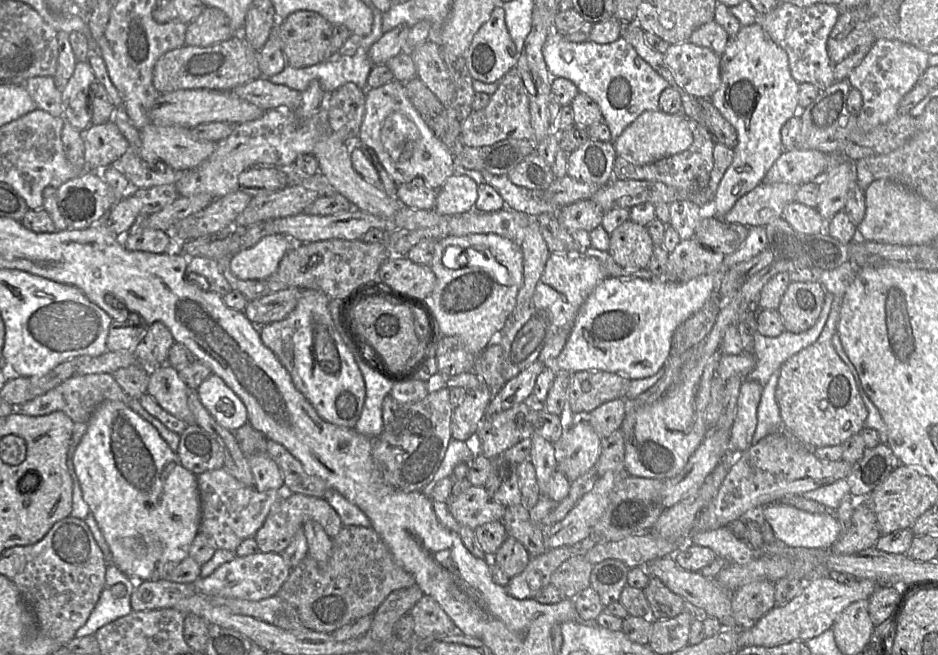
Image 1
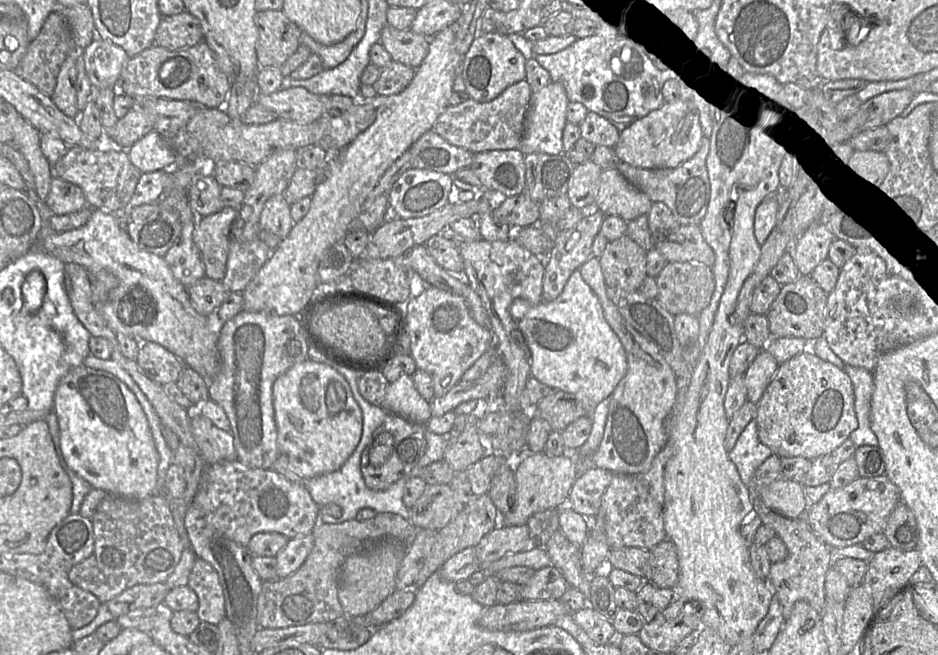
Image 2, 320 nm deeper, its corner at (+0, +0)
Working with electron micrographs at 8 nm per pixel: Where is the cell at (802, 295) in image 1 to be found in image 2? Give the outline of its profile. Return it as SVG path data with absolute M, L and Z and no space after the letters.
M801 275L794 282L782 285L766 314L771 338L797 337L814 341L822 336L827 298L828 293L813 280L811 275Z

